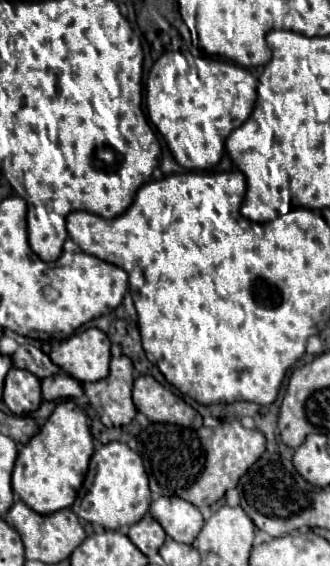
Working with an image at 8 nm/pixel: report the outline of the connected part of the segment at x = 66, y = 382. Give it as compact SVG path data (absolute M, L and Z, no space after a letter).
M58 373L54 377L42 379L42 397L46 401L56 401L56 399L78 399L84 395L82 385L72 379L70 375Z

